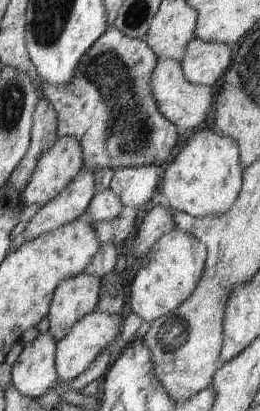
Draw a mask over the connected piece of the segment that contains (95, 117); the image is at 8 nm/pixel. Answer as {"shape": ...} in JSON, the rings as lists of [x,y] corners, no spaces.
{"shape":[[[111,27],[94,42],[68,86],[52,86],[40,80],[44,99],[57,116],[57,137],[72,136],[81,147],[83,165],[95,178],[101,169],[132,166],[166,166],[178,142],[177,127],[158,110],[152,98],[150,78],[158,58],[144,40],[124,36]]]}

